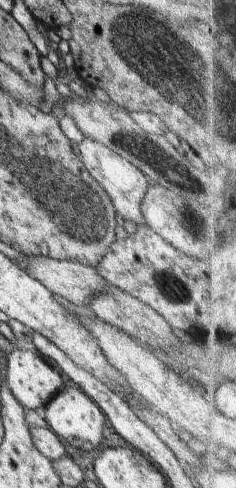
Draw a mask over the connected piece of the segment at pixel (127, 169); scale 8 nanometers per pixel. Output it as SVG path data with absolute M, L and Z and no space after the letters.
M85 138L81 143L78 143L78 147L81 151L80 159L84 167L109 195L115 213L118 213L126 221L133 221L137 227L146 225L141 212L141 205L147 194L147 189L150 187L148 177L127 159L114 153L100 142Z

